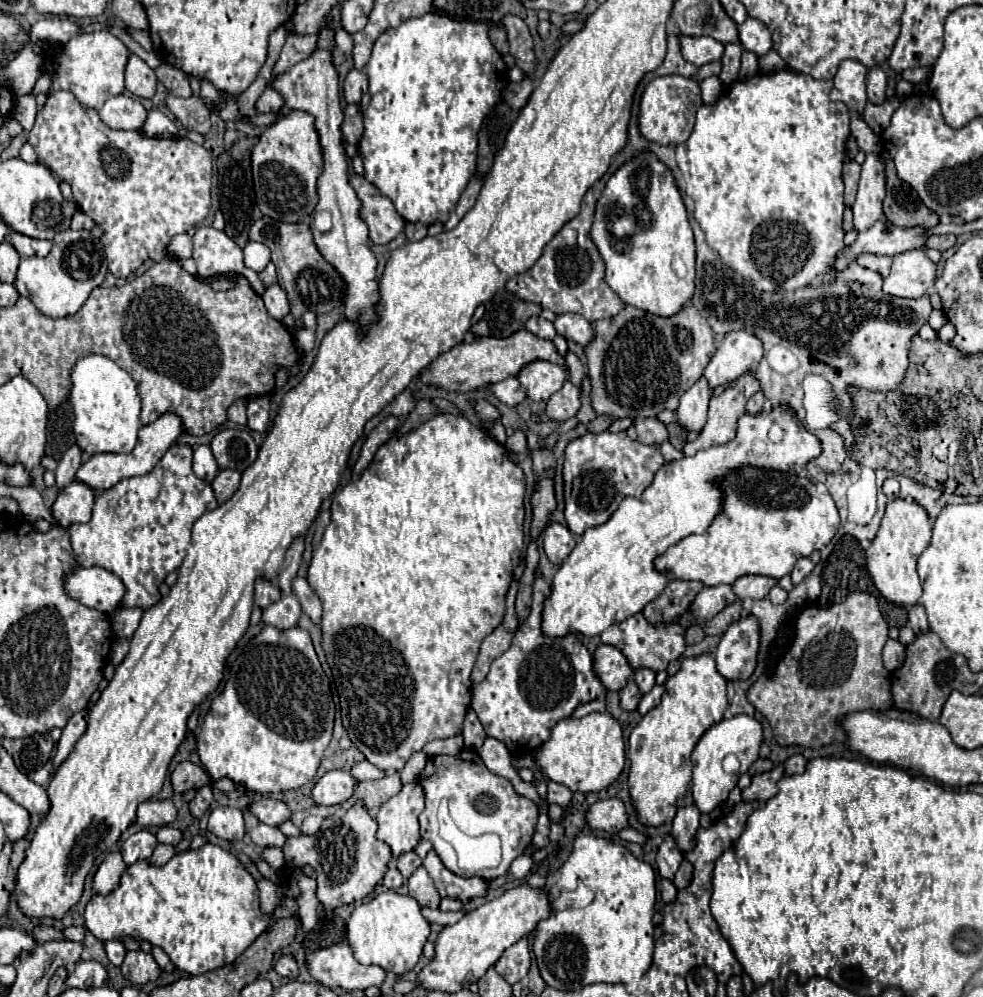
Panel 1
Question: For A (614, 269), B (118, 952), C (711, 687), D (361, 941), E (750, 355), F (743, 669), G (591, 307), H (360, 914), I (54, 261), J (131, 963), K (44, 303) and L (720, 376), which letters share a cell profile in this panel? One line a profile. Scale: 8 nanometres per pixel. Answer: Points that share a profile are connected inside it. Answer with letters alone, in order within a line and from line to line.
A
B
C
D H
E L
F
G
I K
J

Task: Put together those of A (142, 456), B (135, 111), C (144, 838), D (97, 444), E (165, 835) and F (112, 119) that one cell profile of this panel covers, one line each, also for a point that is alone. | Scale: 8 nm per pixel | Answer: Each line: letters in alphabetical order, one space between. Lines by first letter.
A
B F
C
D
E

